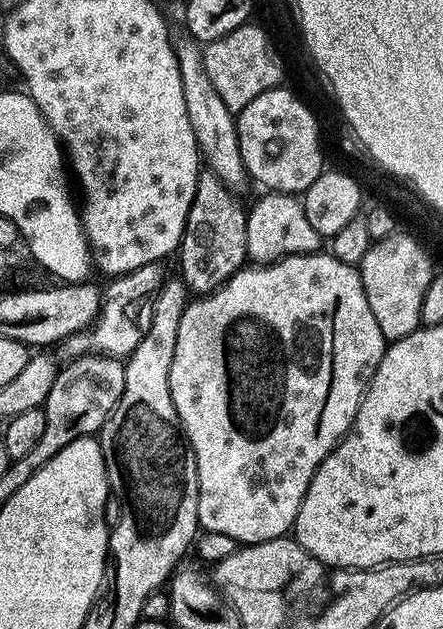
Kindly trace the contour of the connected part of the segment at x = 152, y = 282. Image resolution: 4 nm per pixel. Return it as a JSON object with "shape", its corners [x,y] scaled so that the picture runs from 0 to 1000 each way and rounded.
{"shape":[[[357,417],[334,420],[302,432],[289,432],[284,439],[266,439],[244,447],[246,453],[235,453],[233,469],[228,474],[228,498],[219,507],[210,510],[199,525],[172,528],[165,534],[151,536],[142,542],[142,555],[147,553],[149,568],[172,569],[194,563],[244,563],[266,569],[289,568],[291,561],[305,556],[305,550],[323,537],[323,531],[332,531],[332,525],[341,518],[341,499],[345,498],[345,472],[352,471],[363,453],[377,444],[370,418]]]}

